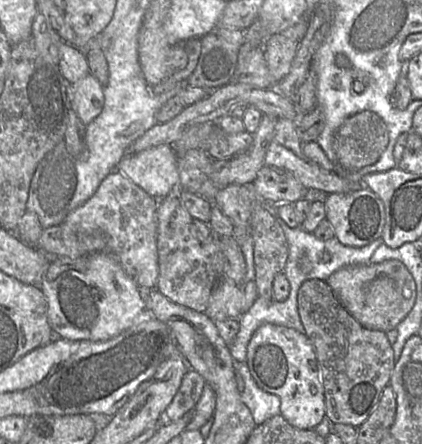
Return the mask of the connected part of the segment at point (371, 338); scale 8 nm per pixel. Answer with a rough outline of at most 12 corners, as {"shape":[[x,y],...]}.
{"shape":[[326,281],[297,307],[332,424],[360,427],[395,367]]}

